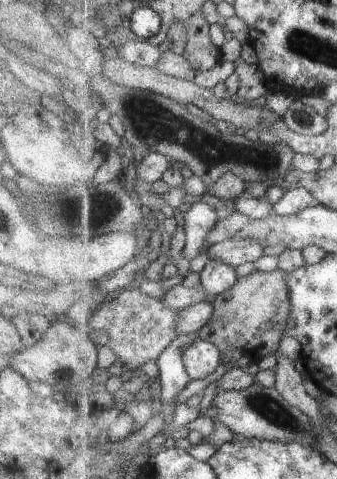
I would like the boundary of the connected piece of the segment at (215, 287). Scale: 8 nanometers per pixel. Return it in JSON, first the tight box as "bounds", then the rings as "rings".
{"bounds":[199,259,237,305],"rings":[[[207,259],[206,265],[199,273],[200,284],[203,285],[205,293],[209,293],[209,299],[205,303],[213,305],[216,297],[237,283],[235,268],[223,259]]]}

